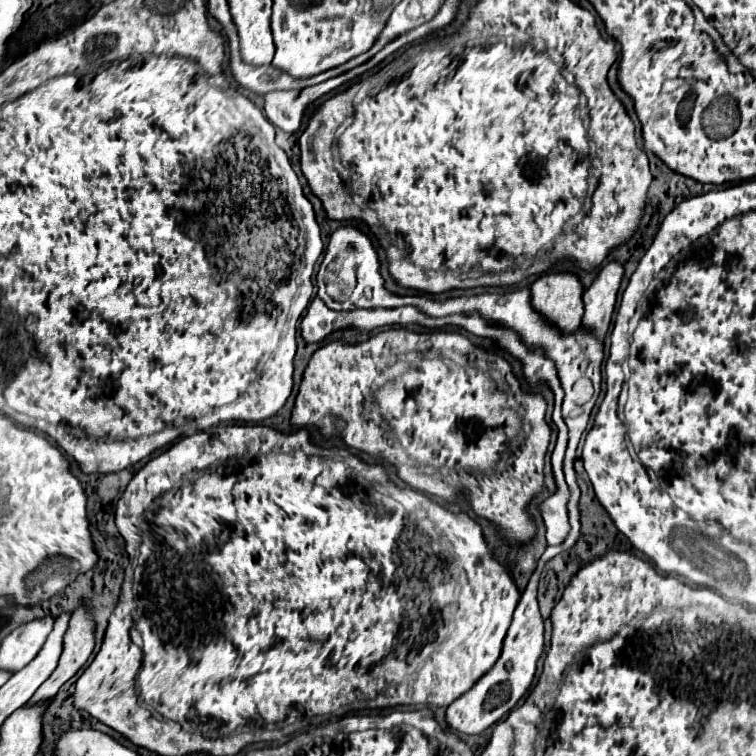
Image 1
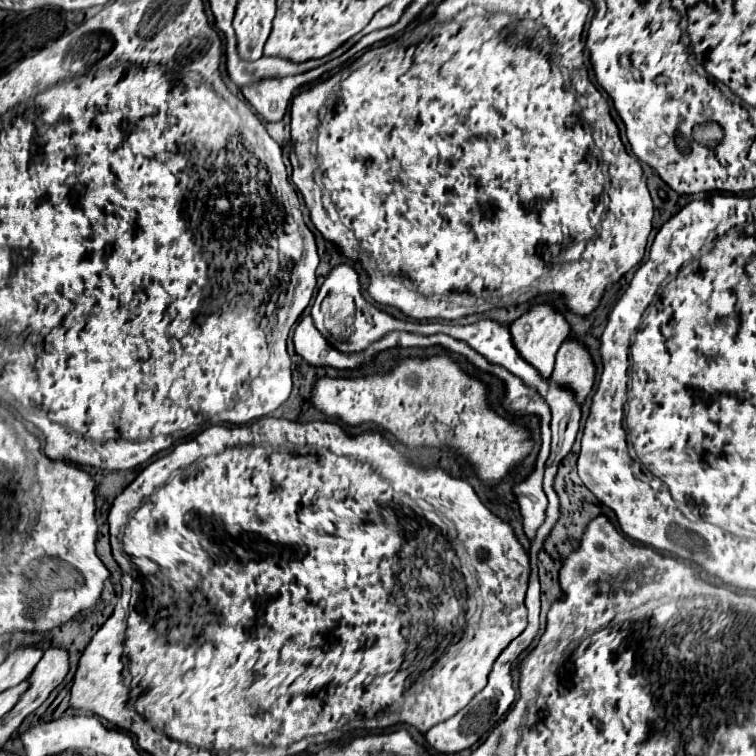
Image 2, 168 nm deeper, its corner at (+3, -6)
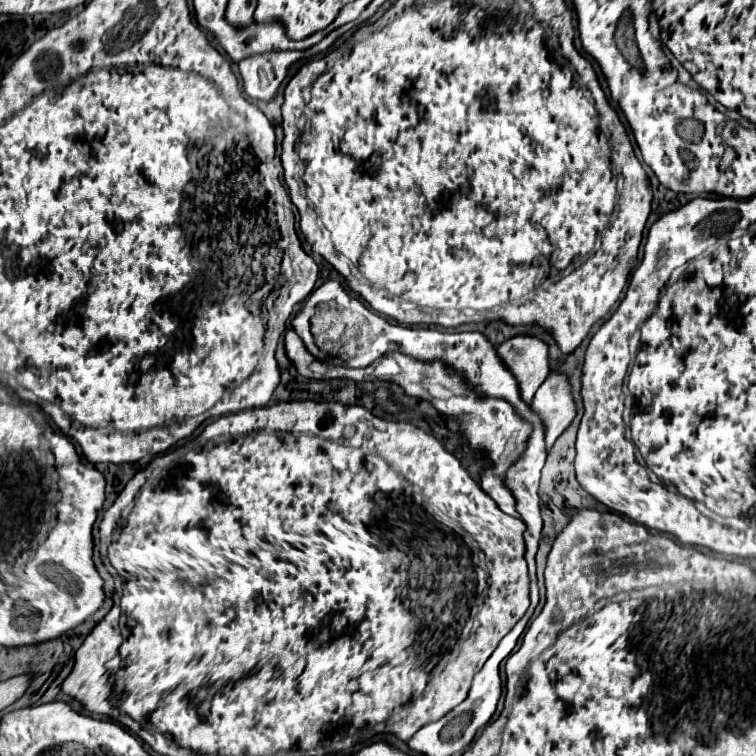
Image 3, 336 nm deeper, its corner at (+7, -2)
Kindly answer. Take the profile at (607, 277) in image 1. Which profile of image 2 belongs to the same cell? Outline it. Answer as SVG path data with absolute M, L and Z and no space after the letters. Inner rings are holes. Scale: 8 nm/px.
M567 339L557 351L557 361L551 381L571 389L575 401L583 405L585 397L593 387L593 379L595 379L595 365L591 361L589 351L575 339Z

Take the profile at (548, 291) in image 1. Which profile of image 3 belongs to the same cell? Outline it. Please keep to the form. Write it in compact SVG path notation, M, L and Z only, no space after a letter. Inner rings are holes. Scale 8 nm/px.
M517 335L499 345L499 355L519 379L525 403L531 403L537 387L549 375L549 345L533 335Z

